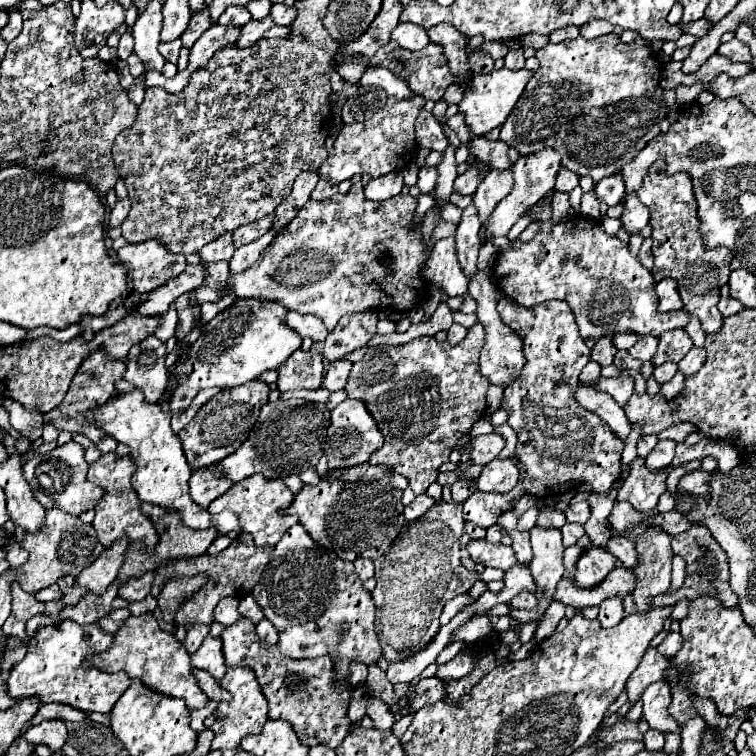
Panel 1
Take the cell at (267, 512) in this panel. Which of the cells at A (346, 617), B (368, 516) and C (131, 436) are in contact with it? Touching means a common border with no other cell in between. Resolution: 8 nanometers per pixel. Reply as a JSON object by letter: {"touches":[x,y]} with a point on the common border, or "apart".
{"A":{"touches":[284,532]},"B":{"touches":[291,514]},"C":{"touches":[231,512]}}

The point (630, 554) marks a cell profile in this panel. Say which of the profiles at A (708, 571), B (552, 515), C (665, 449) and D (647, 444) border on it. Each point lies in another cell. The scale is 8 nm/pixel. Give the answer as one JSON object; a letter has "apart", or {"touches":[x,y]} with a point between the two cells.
{"A":"apart","B":"apart","C":"apart","D":"apart"}

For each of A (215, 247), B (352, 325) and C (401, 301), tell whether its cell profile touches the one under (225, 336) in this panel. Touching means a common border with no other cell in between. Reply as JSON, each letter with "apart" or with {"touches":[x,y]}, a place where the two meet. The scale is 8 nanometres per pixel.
{"A":"apart","B":"apart","C":{"touches":[266,299]}}

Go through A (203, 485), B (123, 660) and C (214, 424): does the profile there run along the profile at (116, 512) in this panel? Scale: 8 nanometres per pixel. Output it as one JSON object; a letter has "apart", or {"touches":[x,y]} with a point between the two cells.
{"A":"apart","B":"apart","C":"apart"}

